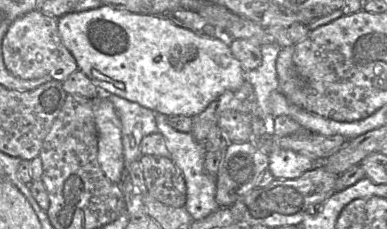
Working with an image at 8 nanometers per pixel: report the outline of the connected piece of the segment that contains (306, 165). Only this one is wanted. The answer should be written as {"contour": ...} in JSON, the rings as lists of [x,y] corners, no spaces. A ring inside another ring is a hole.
{"contour":[[[275,149],[268,157],[268,170],[277,180],[298,178],[317,165],[314,159],[291,150]]]}

